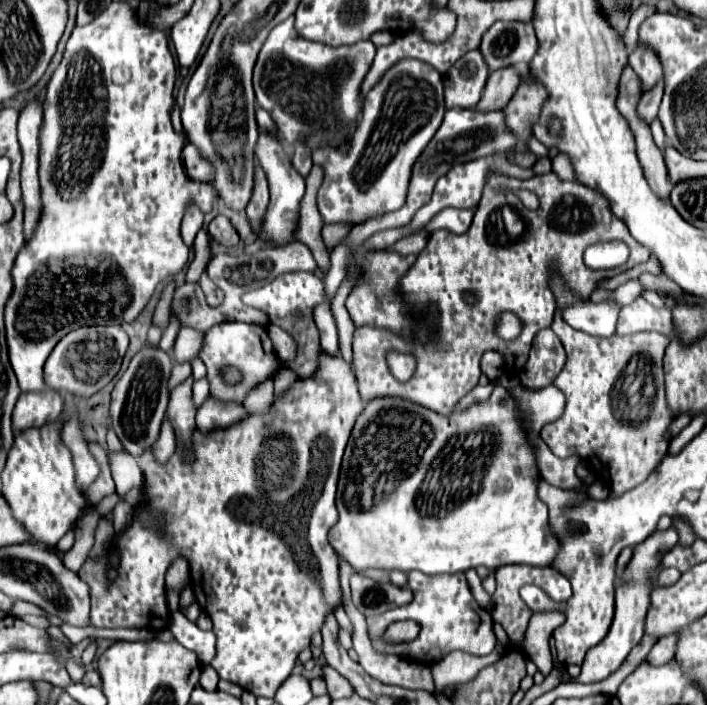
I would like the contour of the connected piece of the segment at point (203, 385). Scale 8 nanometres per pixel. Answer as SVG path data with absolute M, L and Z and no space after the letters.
M203 377L203 379L199 379L199 381L193 383L193 403L195 403L195 407L201 407L201 403L203 403L207 397L209 397L209 383L207 383L207 379Z

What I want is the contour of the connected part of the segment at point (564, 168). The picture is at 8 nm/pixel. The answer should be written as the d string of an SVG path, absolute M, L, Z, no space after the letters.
M557 155L553 161L551 161L551 167L553 167L553 173L563 179L563 181L573 181L573 167L569 163L569 159L565 155Z

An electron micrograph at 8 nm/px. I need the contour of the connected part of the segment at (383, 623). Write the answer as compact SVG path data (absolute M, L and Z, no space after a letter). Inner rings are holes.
M407 573L407 587L413 591L413 601L399 609L391 609L383 615L367 617L369 641L375 651L385 655L399 655L401 659L421 663L419 659L429 659L431 663L447 657L451 651L465 651L471 655L489 655L495 647L495 633L493 633L493 617L487 609L479 607L473 599L465 573L455 575L425 575L425 573ZM403 617L411 617L421 625L421 633L417 639L409 643L387 643L383 639L385 629L401 621Z

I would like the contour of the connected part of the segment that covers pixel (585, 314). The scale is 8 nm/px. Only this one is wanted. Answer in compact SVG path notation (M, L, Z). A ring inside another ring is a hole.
M603 301L603 303L581 303L581 305L571 305L563 309L563 319L589 335L595 337L611 337L617 327L621 305L615 301Z

